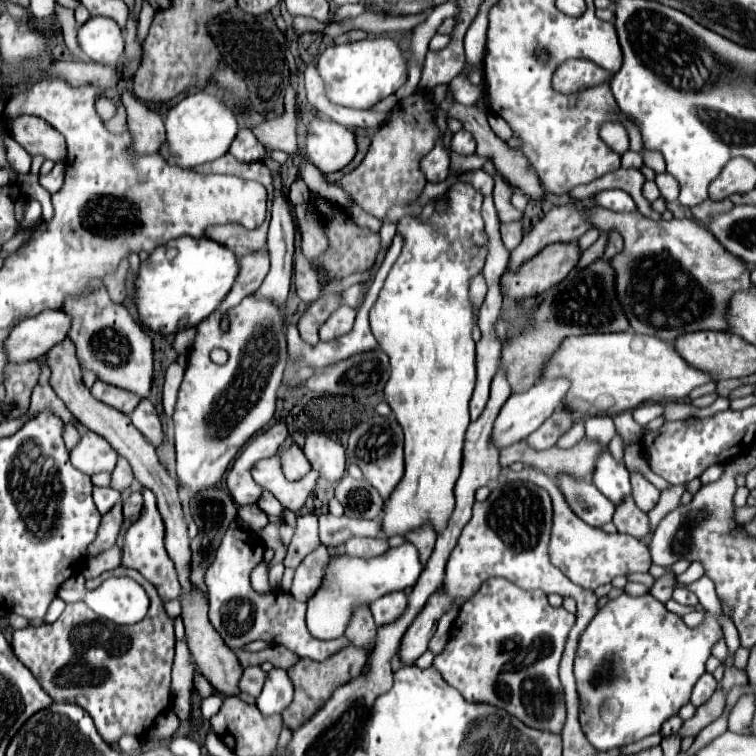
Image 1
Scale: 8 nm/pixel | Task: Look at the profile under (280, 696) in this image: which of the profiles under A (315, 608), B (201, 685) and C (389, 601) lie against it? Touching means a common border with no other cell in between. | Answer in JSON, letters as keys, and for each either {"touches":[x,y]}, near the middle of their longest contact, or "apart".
{"A":"apart","B":"apart","C":"apart"}

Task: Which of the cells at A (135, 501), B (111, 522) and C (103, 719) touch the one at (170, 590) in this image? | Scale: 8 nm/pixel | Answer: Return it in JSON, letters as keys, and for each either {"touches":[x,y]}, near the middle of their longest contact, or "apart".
{"A":{"touches":[140,511]},"B":{"touches":[121,533]},"C":{"touches":[145,579]}}

